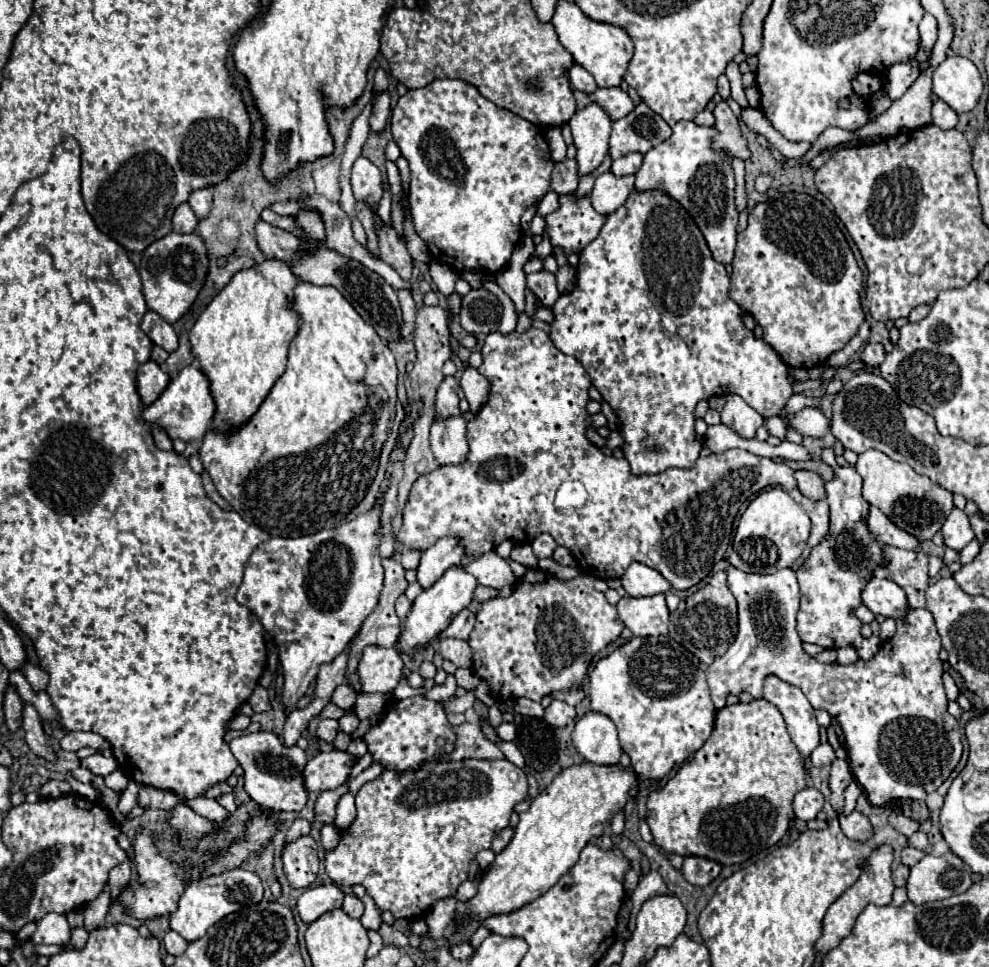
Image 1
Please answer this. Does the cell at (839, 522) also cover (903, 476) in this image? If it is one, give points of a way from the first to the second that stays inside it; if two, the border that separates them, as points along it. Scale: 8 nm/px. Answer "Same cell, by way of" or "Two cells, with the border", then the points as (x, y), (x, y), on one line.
Two cells, with the border (855, 467), (855, 469), (858, 471), (858, 474), (862, 477), (863, 480), (862, 496), (864, 497), (864, 500), (867, 500), (869, 502), (869, 505)

